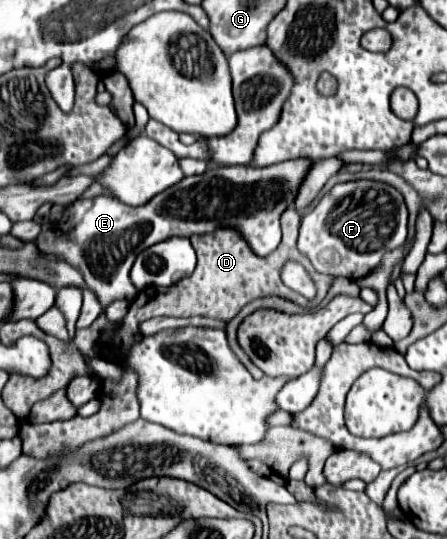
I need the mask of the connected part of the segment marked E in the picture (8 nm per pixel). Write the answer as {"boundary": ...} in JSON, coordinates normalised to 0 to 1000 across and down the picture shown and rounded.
{"boundary":[[[671,291],[586,314],[546,306],[470,306],[461,321],[412,328],[398,343],[358,358],[353,365],[345,365],[345,373],[336,373],[336,380],[322,380],[318,388],[291,388],[260,365],[210,365],[170,373],[143,391],[143,403],[134,410],[98,417],[76,451],[85,462],[94,462],[94,469],[139,473],[157,492],[174,495],[188,510],[192,529],[201,529],[219,544],[228,570],[237,570],[255,555],[295,558],[309,547],[309,536],[291,521],[291,495],[304,473],[327,458],[371,447],[371,440],[430,440],[515,421],[541,436],[541,443],[573,473],[595,477],[626,455],[626,403],[649,380],[658,380],[662,362],[662,388],[685,391],[711,365],[720,347],[734,340],[734,332],[761,321],[765,310],[774,310],[774,302],[761,299],[761,291],[711,295],[707,302],[702,295]]]}

